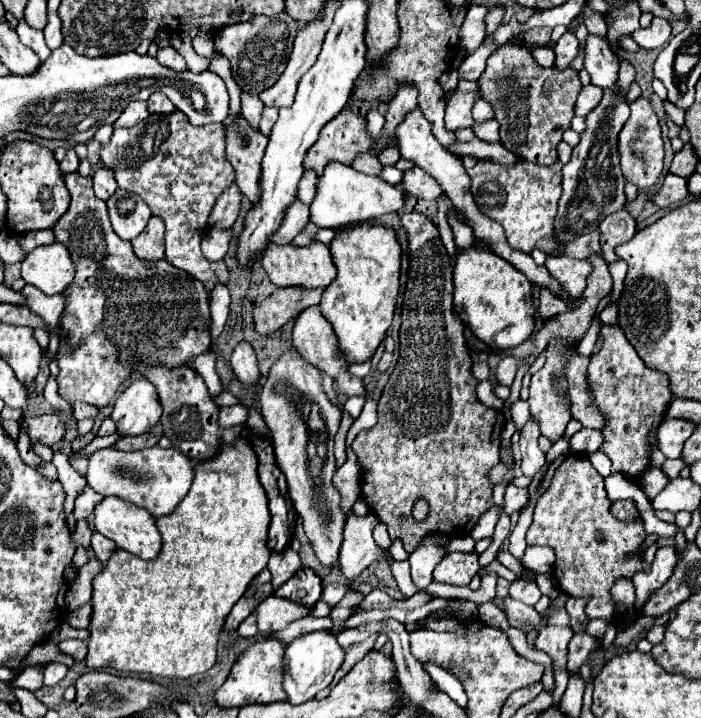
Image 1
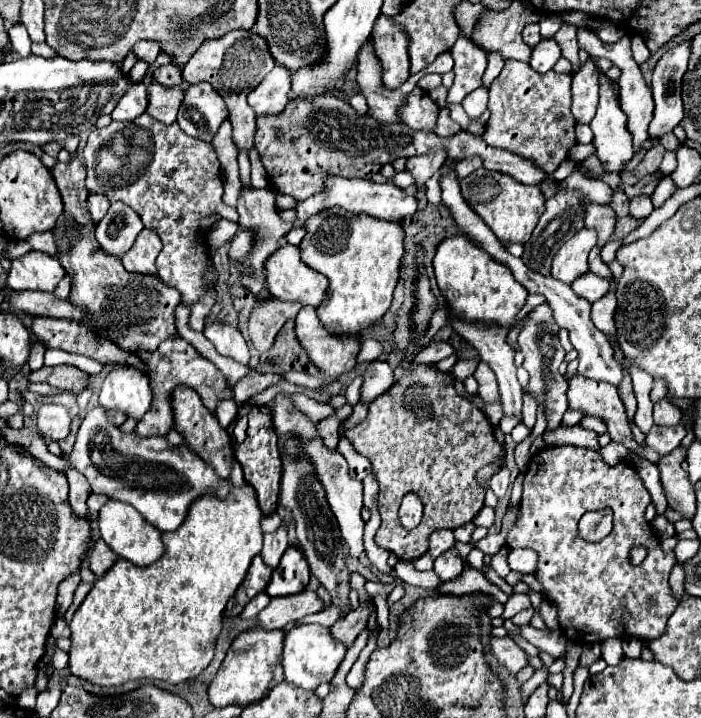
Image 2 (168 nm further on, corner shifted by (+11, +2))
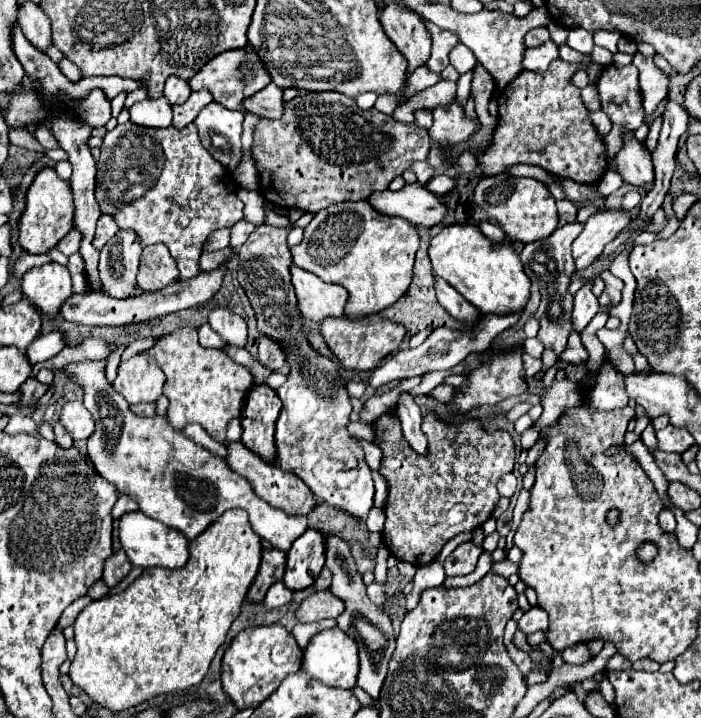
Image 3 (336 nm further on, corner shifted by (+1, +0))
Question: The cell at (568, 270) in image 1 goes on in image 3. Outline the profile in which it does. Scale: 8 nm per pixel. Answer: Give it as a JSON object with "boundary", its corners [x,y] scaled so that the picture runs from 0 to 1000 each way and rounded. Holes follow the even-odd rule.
{"boundary":[[[857,294],[846,297],[829,327],[817,336],[817,361],[823,377],[837,375],[860,350],[860,344],[897,311],[897,302],[892,297],[880,294]]]}

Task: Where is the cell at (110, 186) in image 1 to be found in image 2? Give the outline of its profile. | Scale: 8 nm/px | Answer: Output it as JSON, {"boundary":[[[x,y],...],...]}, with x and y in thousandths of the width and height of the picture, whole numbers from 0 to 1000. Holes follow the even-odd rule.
{"boundary":[[[127,272],[124,291],[130,297],[133,311],[141,311],[155,294],[155,277],[150,277],[150,272]]]}

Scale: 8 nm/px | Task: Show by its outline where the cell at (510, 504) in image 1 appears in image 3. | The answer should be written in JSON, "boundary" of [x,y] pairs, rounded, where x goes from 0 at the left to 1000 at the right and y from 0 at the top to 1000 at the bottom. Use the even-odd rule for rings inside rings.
{"boundary":[[[732,659],[718,662],[718,664],[712,667],[712,673],[709,673],[709,681],[712,681],[712,687],[715,687],[718,692],[729,692],[729,689],[735,687],[735,662],[732,662]]]}

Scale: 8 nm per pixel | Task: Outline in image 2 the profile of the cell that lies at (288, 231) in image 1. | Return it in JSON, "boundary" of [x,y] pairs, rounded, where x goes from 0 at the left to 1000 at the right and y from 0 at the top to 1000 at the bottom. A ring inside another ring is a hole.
{"boundary":[[[341,322],[332,333],[330,333],[330,338],[327,338],[327,350],[324,350],[324,355],[327,355],[327,361],[344,361],[344,358],[350,358],[352,355],[352,350],[358,350],[358,322]]]}

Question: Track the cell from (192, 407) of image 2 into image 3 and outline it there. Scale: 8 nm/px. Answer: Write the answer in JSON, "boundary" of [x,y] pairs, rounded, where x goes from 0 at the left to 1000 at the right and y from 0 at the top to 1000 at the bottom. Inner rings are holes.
{"boundary":[[[344,614],[324,617],[321,642],[324,642],[327,653],[332,653],[344,664],[350,664],[358,673],[358,681],[364,684],[364,689],[378,695],[387,706],[401,709],[412,717],[438,717],[447,709],[449,695],[447,695],[444,684],[438,681],[438,675],[432,675],[432,670],[427,670],[427,664],[421,664],[418,659],[404,659],[404,653],[398,653],[395,648],[387,648],[387,645],[375,642],[369,634],[358,631],[355,625],[347,625]]]}

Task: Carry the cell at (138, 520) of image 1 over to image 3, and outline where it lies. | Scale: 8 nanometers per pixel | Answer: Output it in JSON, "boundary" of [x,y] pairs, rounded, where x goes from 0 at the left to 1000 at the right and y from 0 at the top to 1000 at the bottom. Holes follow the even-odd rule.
{"boundary":[[[187,712],[170,720],[170,753],[175,767],[181,770],[184,781],[195,790],[238,790],[238,792],[252,792],[261,790],[270,779],[267,767],[267,751],[261,742],[210,720],[201,712]]]}

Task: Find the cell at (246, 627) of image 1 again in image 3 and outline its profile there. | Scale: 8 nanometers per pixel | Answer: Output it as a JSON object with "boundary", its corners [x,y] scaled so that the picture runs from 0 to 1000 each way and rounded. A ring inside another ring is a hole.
{"boundary":[[[398,809],[381,823],[375,837],[378,837],[381,848],[401,848],[401,845],[407,845],[415,837],[415,831],[418,831],[418,826]]]}

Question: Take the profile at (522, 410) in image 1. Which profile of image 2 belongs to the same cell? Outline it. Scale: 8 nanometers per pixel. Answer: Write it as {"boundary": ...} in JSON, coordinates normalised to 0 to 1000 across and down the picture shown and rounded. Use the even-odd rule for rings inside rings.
{"boundary":[[[683,506],[680,517],[678,517],[678,528],[683,533],[683,542],[680,542],[680,550],[695,558],[695,561],[703,561],[706,556],[712,556],[712,539],[709,539],[709,528],[700,517],[700,511],[695,506]]]}

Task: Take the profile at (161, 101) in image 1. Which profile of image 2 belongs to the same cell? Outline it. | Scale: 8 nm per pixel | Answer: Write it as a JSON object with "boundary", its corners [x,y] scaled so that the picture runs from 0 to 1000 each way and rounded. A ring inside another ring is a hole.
{"boundary":[[[215,116],[213,118],[213,149],[210,157],[221,166],[227,166],[235,174],[244,174],[252,166],[252,155],[261,143],[261,130],[264,130],[267,118],[258,116],[255,121],[238,124],[230,121],[227,116]]]}

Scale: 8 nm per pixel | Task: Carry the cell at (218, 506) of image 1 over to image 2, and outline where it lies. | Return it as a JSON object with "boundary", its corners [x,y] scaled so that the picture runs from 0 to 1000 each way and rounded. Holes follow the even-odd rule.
{"boundary":[[[350,675],[344,681],[330,678],[324,698],[301,689],[281,695],[264,723],[267,726],[252,740],[233,742],[235,773],[227,781],[213,790],[195,790],[170,779],[133,812],[130,826],[98,868],[101,940],[144,957],[173,957],[193,946],[230,946],[252,954],[267,946],[278,946],[301,923],[307,893],[318,870],[321,843],[350,806],[358,779],[372,767],[372,709],[367,703],[364,684]]]}

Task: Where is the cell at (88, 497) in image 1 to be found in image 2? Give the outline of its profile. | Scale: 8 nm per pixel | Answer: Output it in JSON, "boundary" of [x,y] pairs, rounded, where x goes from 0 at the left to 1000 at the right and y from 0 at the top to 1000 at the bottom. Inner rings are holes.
{"boundary":[[[130,687],[130,689],[127,689],[127,701],[124,701],[124,706],[127,706],[127,717],[130,717],[130,720],[138,720],[138,717],[141,717],[141,709],[144,709],[153,698],[155,698],[155,692]]]}

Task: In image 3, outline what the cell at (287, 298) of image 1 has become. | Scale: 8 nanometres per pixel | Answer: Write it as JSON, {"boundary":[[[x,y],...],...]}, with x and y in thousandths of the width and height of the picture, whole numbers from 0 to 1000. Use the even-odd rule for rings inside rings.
{"boundary":[[[372,469],[372,478],[369,478],[369,503],[387,514],[387,517],[395,517],[404,511],[407,506],[407,497],[404,497],[404,486],[398,486],[398,481],[392,481],[392,475],[387,475],[384,469]]]}

